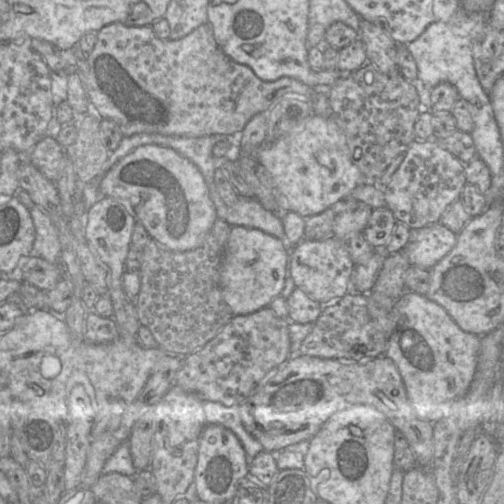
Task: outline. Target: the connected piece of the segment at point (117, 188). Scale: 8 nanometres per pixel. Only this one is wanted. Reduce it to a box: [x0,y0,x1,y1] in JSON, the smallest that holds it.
[100,145,218,252]

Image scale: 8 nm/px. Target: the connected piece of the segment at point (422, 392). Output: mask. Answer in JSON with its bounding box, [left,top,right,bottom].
[385,290,481,424]

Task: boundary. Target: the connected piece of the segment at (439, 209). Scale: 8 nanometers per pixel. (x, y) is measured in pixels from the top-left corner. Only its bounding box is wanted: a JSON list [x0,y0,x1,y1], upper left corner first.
[383,140,466,229]

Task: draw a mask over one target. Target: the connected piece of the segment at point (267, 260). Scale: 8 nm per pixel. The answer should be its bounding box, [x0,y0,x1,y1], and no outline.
[220,226,288,315]

